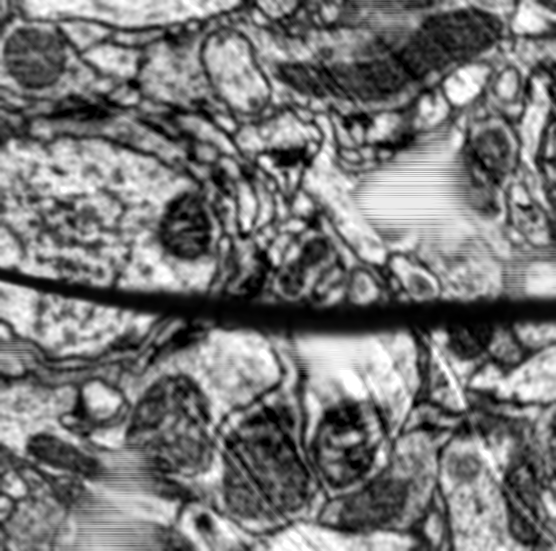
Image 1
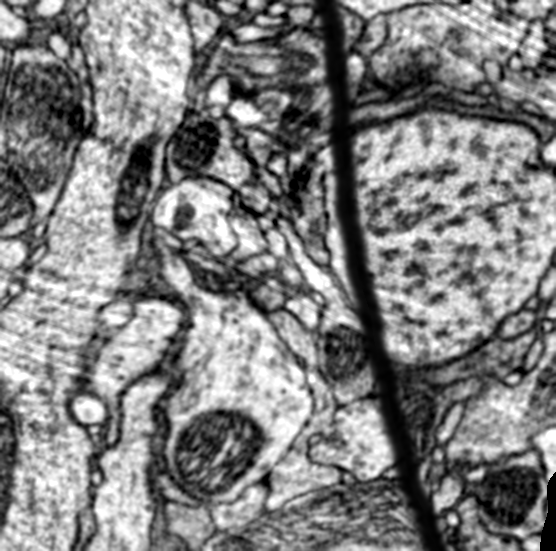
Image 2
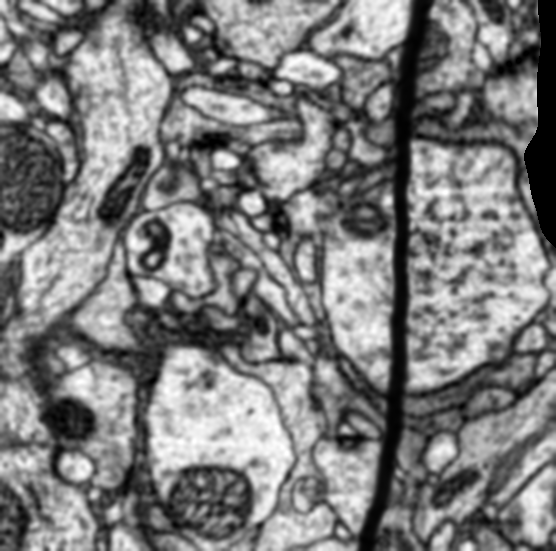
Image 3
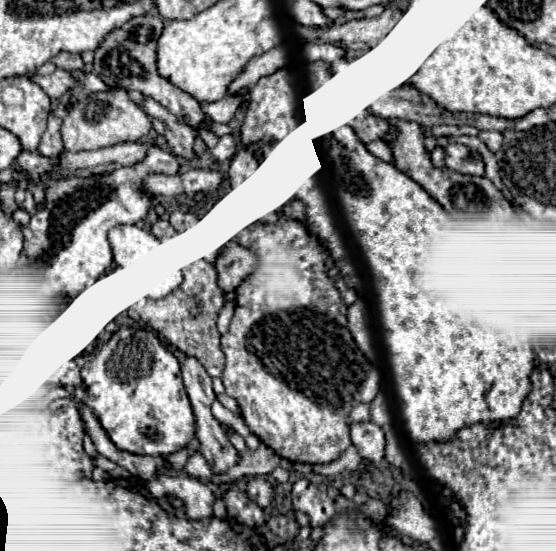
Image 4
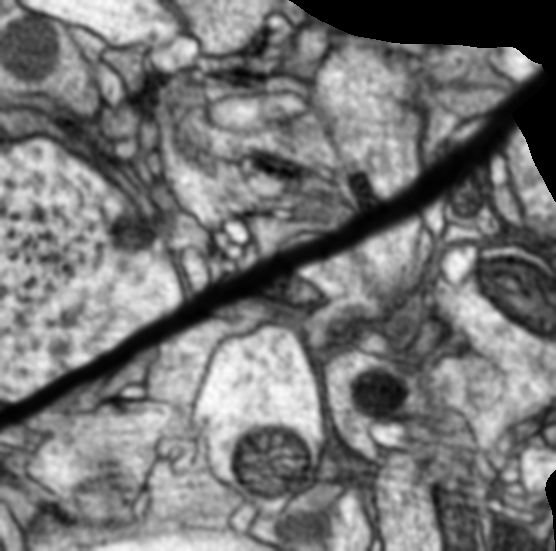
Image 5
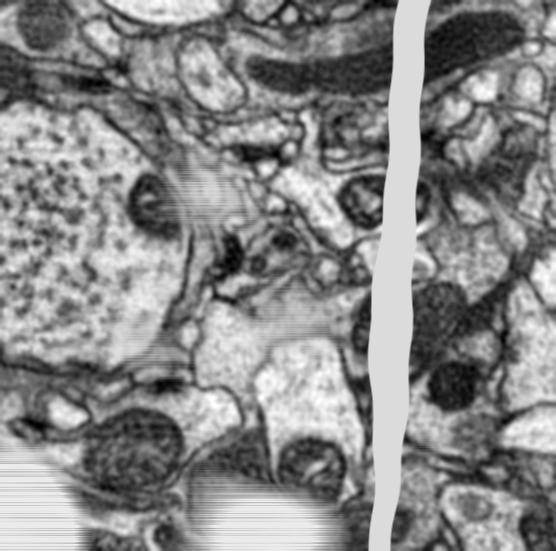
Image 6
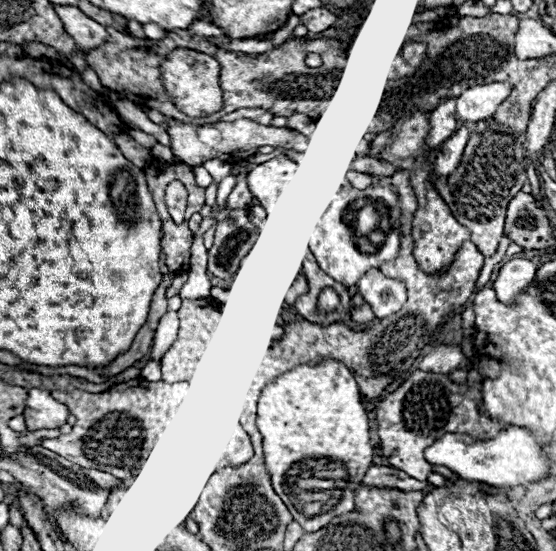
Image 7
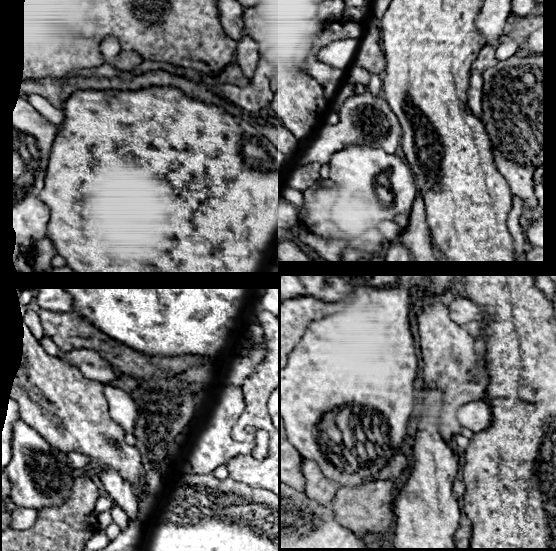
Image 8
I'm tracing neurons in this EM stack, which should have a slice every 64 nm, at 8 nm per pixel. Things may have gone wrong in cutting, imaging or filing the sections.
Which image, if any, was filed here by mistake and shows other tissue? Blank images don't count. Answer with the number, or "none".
4

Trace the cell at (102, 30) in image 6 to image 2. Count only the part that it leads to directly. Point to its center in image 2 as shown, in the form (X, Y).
(354, 68)

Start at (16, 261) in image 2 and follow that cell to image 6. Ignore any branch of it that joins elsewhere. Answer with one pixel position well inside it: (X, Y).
(553, 274)

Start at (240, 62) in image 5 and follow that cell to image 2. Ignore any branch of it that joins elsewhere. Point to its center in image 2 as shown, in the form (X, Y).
(300, 16)

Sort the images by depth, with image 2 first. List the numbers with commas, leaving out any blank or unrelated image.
2, 8, 3, 5, 7, 1, 6

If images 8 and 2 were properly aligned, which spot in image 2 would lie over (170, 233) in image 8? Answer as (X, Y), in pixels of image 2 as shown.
(420, 264)

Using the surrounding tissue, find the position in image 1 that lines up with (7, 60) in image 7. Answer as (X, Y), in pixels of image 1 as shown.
(42, 118)

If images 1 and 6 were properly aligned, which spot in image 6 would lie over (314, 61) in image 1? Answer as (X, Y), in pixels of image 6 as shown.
(300, 57)

